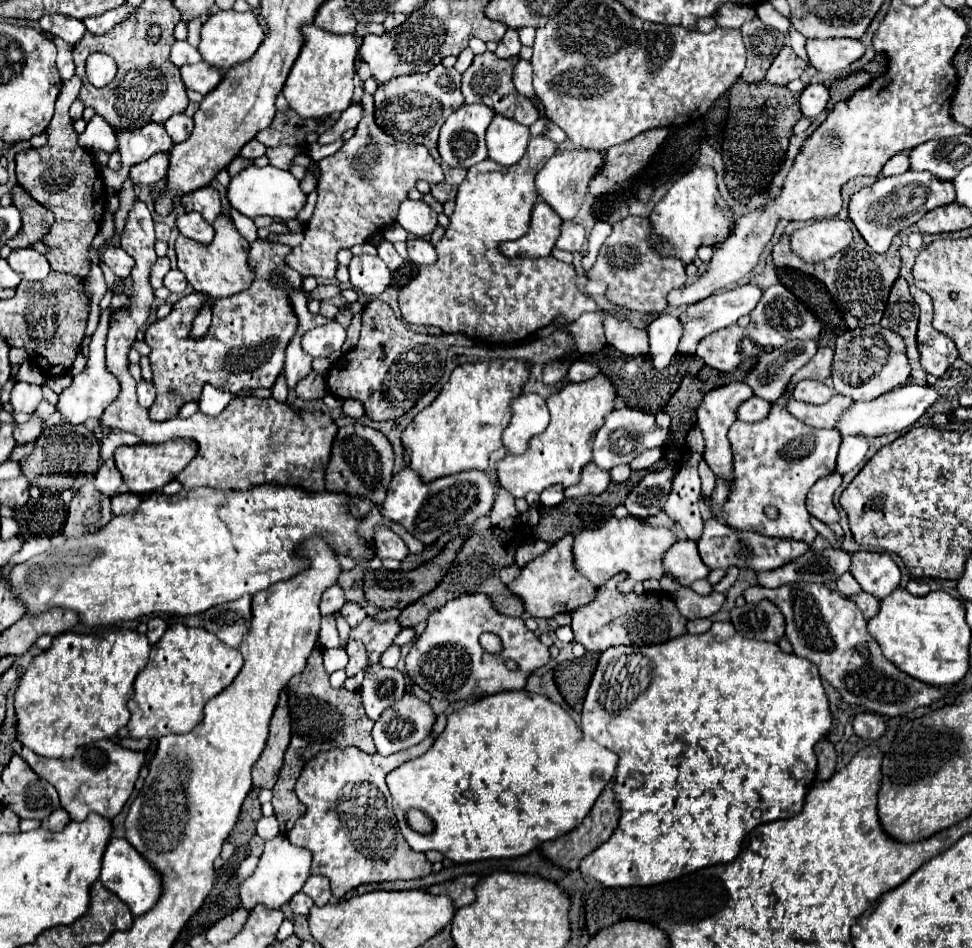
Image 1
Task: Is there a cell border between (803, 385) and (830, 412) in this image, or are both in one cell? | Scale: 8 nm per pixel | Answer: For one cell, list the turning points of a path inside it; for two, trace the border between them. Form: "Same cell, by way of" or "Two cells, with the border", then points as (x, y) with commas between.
Two cells, with the border (792, 396), (796, 400), (799, 400), (800, 402), (820, 405), (829, 402), (832, 399), (834, 392)

